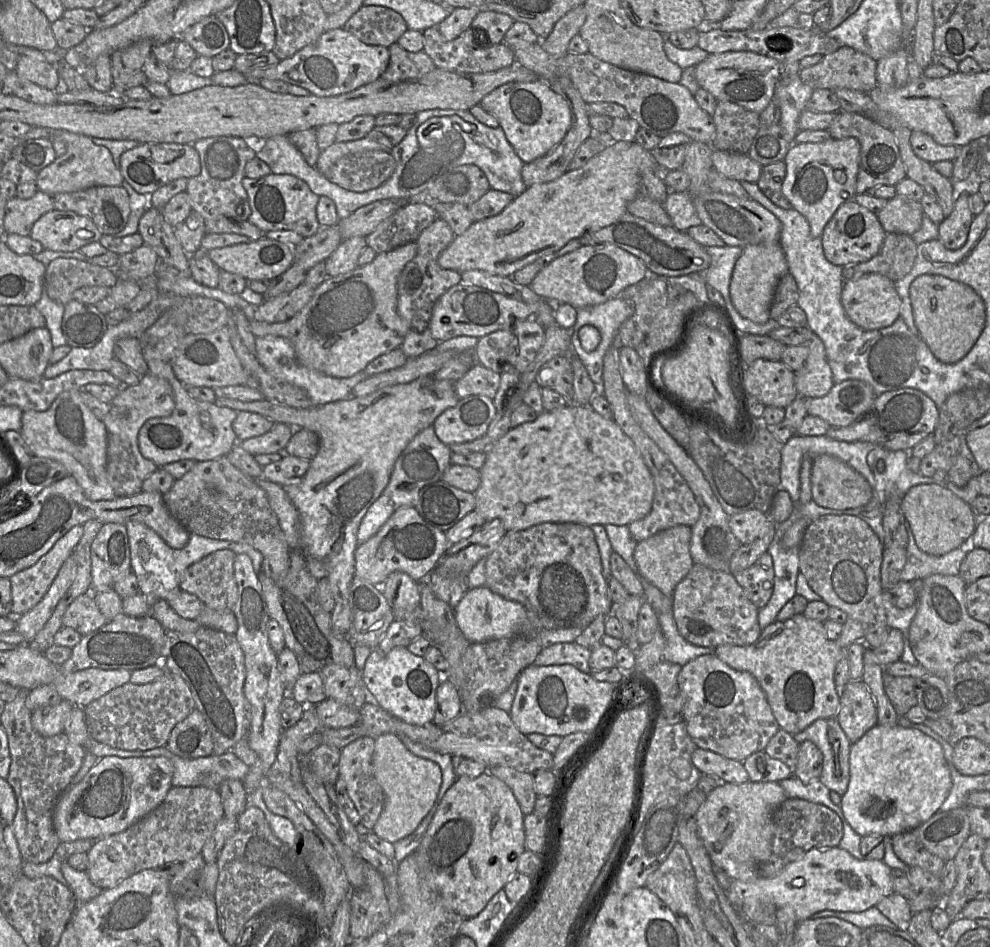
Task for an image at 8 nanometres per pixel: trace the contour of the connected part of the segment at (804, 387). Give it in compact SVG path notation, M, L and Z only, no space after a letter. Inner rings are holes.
M811 332L811 337L805 343L809 348L809 354L805 361L804 366L795 373L795 387L798 393L798 396L803 398L819 398L823 397L831 390L834 385L832 370L829 366L826 350L821 339Z

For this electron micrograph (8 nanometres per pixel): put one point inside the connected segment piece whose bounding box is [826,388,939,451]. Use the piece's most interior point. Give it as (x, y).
(898, 420)

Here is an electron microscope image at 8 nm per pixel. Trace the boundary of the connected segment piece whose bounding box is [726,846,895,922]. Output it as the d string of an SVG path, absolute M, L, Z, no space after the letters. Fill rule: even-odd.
M839 846L812 848L800 859L788 863L782 871L773 877L758 877L753 881L732 880L726 896L736 910L748 898L771 902L776 908L790 907L794 912L796 922L800 922L811 918L814 913L822 910L862 912L876 907L880 900L895 893L891 871L892 869L883 860L857 859Z

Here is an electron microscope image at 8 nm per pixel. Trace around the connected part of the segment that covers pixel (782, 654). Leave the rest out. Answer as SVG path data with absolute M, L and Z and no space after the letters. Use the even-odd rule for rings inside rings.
M804 614L785 621L775 621L765 627L758 640L747 646L723 644L717 646L715 655L731 668L752 674L764 691L772 713L780 729L795 735L817 719L836 718L840 707L840 691L834 682L837 663L845 656L845 650L826 637L822 622L809 619Z

